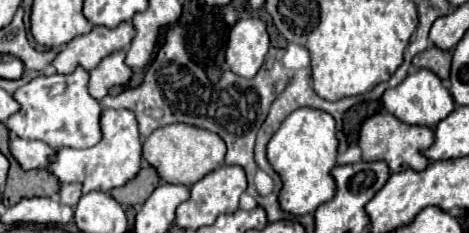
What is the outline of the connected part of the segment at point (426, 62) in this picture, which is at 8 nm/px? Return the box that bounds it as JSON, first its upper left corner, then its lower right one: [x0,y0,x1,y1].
[414,47,452,81]

